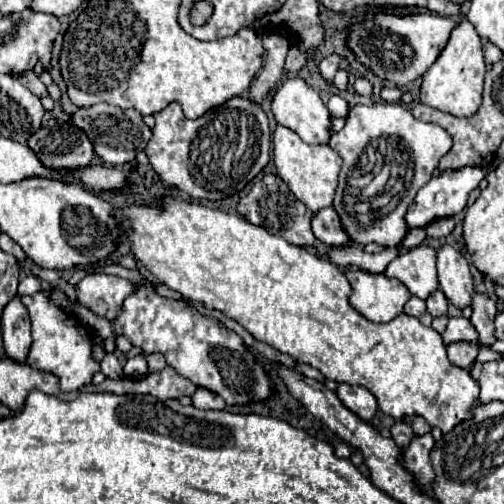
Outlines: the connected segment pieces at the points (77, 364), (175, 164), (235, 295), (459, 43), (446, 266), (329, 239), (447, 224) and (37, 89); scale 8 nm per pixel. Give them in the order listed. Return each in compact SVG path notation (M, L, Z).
M38 291L34 295L24 295L22 303L26 305L32 321L32 347L28 351L26 363L32 369L44 369L54 373L60 379L62 393L76 391L92 383L94 373L100 371L100 363L92 357L92 337L90 331L74 315L66 313L52 303L48 291Z
M236 95L206 111L198 119L186 119L178 103L170 103L156 115L146 155L160 179L194 199L222 201L240 193L266 165L270 151L270 125L258 103Z
M162 197L162 201L154 205L134 203L122 211L130 221L130 249L136 261L142 263L158 283L178 291L184 299L198 301L206 309L224 313L240 323L256 341L268 343L280 353L288 353L298 363L312 365L326 379L366 387L374 393L378 409L384 415L394 419L420 415L430 427L438 427L442 433L452 431L458 423L472 417L480 385L472 377L470 369L450 363L440 333L422 325L420 319L404 313L390 323L368 321L350 307L350 283L328 259L310 255L306 249L290 245L262 227L250 225L240 215L174 197Z
M462 21L454 27L448 45L436 59L436 63L424 73L420 87L420 103L436 107L444 113L456 117L472 117L482 103L482 85L484 85L484 53L478 33L470 21Z
M442 245L438 249L438 281L446 299L458 309L470 305L476 293L474 279L466 257L452 245Z
M326 207L312 217L312 231L326 245L344 245L344 243L348 243L348 235L342 231L340 217L332 207Z
M446 217L446 219L436 219L426 227L426 235L428 237L446 237L448 233L452 233L454 229L454 219Z
M34 71L22 73L22 75L20 75L20 81L22 81L22 85L26 85L36 97L46 95L46 85L40 81L40 77L38 77Z

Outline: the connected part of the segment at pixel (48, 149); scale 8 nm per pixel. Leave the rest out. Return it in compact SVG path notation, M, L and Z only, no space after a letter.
M62 121L50 127L40 127L26 145L36 153L42 165L54 171L82 169L94 157L92 143L84 135L84 131L80 131L72 123Z

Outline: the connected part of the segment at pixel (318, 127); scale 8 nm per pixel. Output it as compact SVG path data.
M300 77L286 79L284 83L278 85L278 89L272 97L272 113L274 113L278 125L292 129L306 143L328 143L328 139L330 139L328 129L332 127L332 115L326 109L326 105L322 103L320 95Z

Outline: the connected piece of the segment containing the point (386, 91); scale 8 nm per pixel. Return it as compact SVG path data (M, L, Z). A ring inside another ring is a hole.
M384 87L380 91L380 97L386 103L400 103L402 101L402 95L404 95L404 89L400 89L400 87Z

